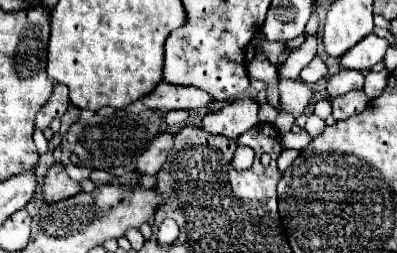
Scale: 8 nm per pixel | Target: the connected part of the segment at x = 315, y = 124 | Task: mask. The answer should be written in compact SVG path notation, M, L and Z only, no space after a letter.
M312 114L312 116L308 116L308 122L306 122L306 130L312 134L312 136L318 136L322 130L324 130L324 120L322 118L318 118L316 114Z

